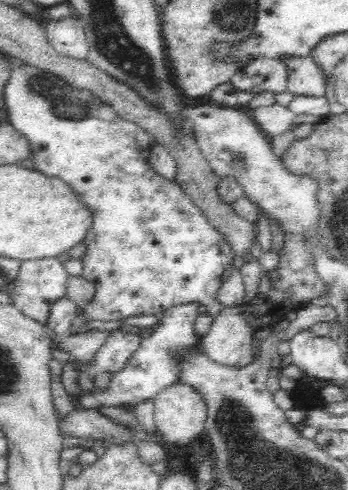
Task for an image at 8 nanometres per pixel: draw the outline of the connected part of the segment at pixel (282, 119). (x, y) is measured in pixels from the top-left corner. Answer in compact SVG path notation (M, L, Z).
M275 103L267 107L252 109L252 113L254 115L251 119L269 140L274 135L286 133L294 119L294 115L288 111L287 107Z

